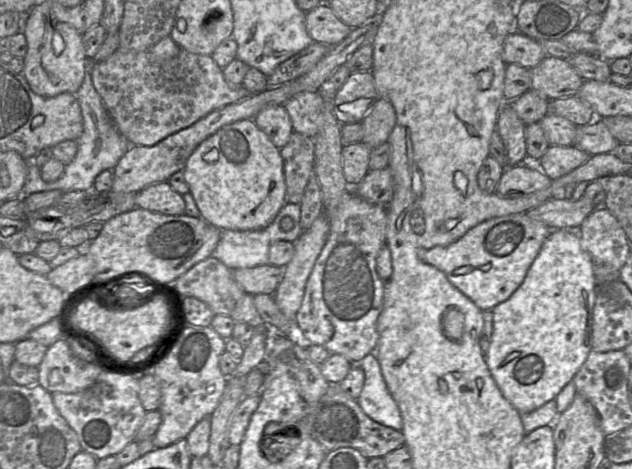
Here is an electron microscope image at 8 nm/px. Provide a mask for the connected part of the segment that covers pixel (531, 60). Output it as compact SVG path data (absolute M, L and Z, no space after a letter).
M515 29L504 40L503 59L506 64L516 63L525 68L532 69L545 56L546 54L539 41Z

